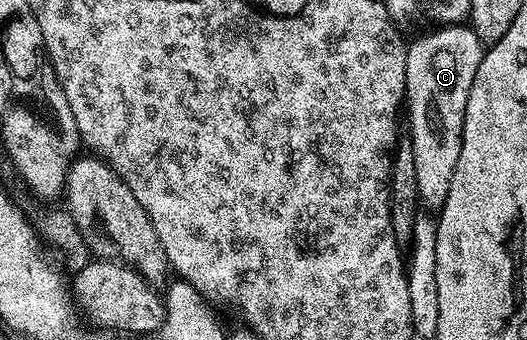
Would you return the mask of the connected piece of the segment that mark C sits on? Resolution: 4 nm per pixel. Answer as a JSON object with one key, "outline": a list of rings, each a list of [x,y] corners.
{"outline":[[[468,24],[447,25],[425,31],[422,37],[408,42],[405,50],[405,100],[404,108],[409,109],[409,137],[407,144],[413,148],[415,161],[415,183],[417,200],[432,211],[439,211],[447,199],[451,187],[451,175],[461,150],[463,119],[467,111],[467,95],[471,95],[471,83],[475,83],[475,71],[479,71],[483,46]]]}

